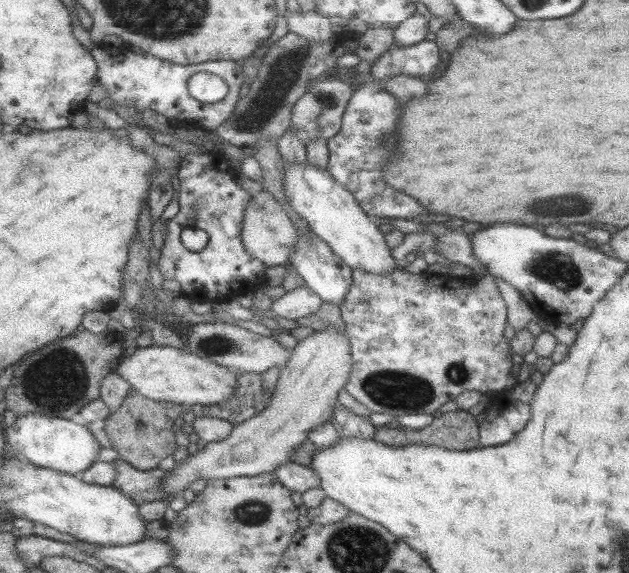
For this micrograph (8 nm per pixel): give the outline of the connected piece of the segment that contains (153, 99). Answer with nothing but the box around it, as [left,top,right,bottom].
[90,45,245,131]

